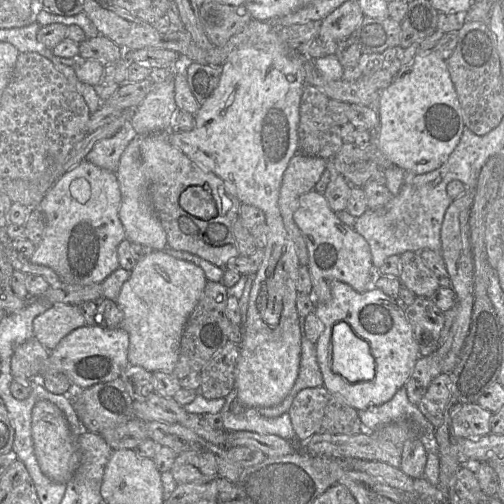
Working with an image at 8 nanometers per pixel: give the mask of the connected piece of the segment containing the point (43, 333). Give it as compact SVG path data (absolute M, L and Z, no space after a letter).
M57 303L33 320L34 337L49 351L73 330L87 325L78 305Z

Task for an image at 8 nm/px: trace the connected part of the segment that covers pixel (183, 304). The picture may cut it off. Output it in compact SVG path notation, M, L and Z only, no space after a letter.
M153 251L137 261L116 300L123 313L122 327L129 335L129 364L141 366L151 373L172 374L185 324L202 297L206 283L200 267L163 251Z

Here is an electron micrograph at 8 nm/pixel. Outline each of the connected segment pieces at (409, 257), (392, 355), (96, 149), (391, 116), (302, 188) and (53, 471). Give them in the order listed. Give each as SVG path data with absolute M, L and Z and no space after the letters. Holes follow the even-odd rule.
M406 251L400 255L401 272L398 277L402 286L417 297L428 298L439 287L438 278L423 262L419 253Z
M334 281L331 283L331 300L328 303L316 303L314 313L323 323L323 331L316 343L317 362L323 376L325 387L335 397L343 400L357 411L382 405L390 401L397 391L403 388L414 371L419 354L413 329L404 310L396 301L377 288L366 292L357 292L350 285ZM345 322L360 338L370 346L375 359L376 375L371 381L351 383L334 373L330 366L330 350L333 328Z
M127 122L114 136L97 141L87 153L86 160L115 173L124 150L136 136L137 132Z
M434 51L416 55L380 96L378 147L394 166L413 174L441 167L460 142L465 124L447 61Z
M295 154L284 172L279 195L279 208L284 226L294 243L299 264L308 266L308 250L304 237L294 221L299 198L315 189L326 169L326 159Z
M48 400L38 401L32 411L34 451L42 473L51 481L67 484L80 465L77 437L71 431L63 412Z

